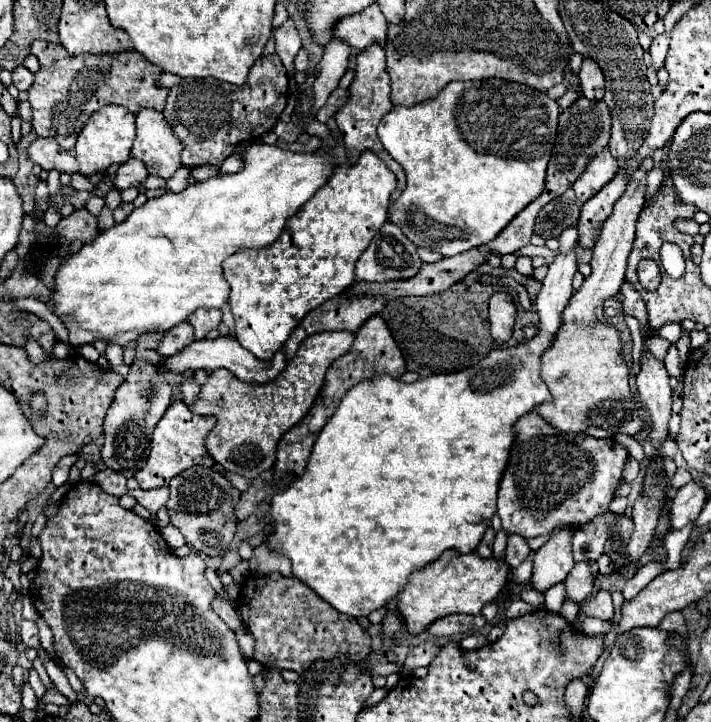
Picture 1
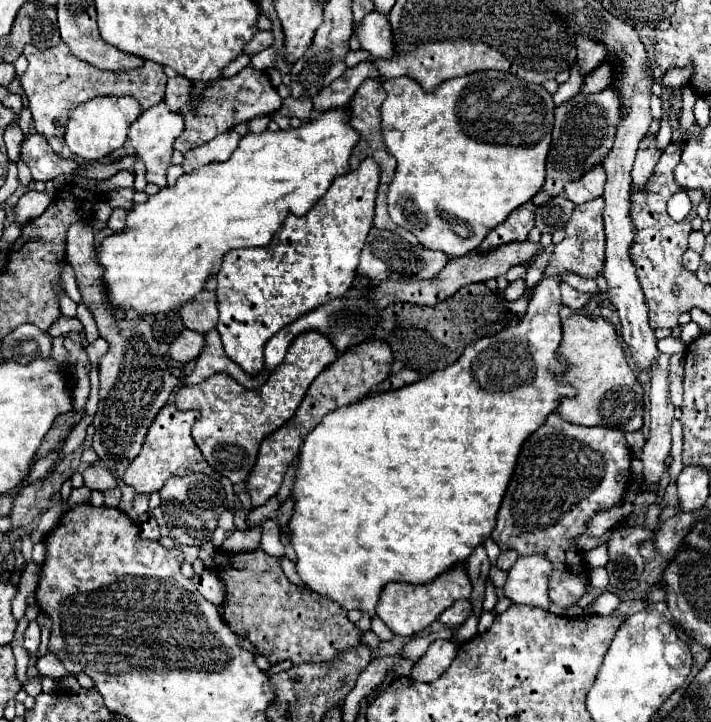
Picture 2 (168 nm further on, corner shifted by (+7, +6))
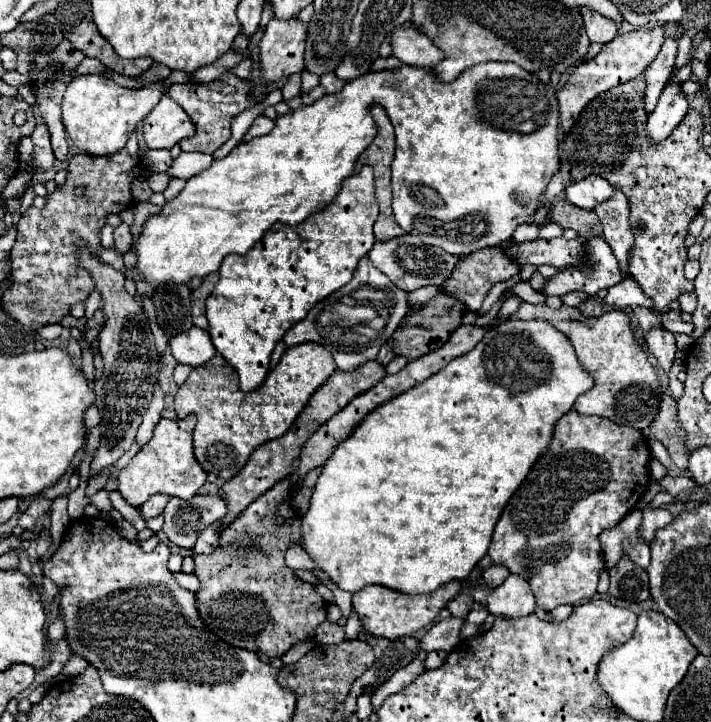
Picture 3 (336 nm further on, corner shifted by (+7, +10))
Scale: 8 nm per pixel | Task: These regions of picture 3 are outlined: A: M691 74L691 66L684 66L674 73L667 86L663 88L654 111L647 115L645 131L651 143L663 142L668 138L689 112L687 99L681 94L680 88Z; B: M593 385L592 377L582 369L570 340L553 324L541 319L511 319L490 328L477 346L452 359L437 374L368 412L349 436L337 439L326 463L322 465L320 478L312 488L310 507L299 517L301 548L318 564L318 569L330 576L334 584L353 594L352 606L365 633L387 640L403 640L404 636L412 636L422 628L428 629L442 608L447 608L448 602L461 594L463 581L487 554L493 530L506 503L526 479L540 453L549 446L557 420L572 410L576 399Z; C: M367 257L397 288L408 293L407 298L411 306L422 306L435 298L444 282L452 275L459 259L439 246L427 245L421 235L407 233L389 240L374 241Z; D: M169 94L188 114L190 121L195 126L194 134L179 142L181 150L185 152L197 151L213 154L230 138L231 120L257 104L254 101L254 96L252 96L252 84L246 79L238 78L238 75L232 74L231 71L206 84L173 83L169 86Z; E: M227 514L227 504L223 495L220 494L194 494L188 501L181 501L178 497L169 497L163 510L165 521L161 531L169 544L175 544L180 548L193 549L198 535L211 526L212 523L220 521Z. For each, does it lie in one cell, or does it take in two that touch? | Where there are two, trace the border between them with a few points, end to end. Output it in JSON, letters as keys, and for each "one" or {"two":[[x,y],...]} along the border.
{"A":"one","B":{"two":[[462,581],[451,579],[429,592],[414,594],[386,585],[371,583],[353,594]]},"C":{"two":[[440,287],[431,284],[423,285],[413,289],[408,294]]},"D":"one","E":"one"}

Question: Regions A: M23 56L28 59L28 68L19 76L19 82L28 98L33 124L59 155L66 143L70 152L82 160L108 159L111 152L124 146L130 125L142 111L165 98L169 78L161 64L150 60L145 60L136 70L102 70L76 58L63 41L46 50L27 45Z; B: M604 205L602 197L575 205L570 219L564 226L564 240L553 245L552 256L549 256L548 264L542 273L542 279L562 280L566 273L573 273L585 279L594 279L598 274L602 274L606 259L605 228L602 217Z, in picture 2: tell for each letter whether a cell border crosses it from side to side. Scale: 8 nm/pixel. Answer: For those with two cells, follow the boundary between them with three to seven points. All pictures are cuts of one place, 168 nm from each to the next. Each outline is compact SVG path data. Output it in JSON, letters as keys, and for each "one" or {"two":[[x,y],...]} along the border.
{"A":{"two":[[143,109],[130,95],[98,95],[81,101],[67,114],[63,129],[65,142]]},"B":"one"}

